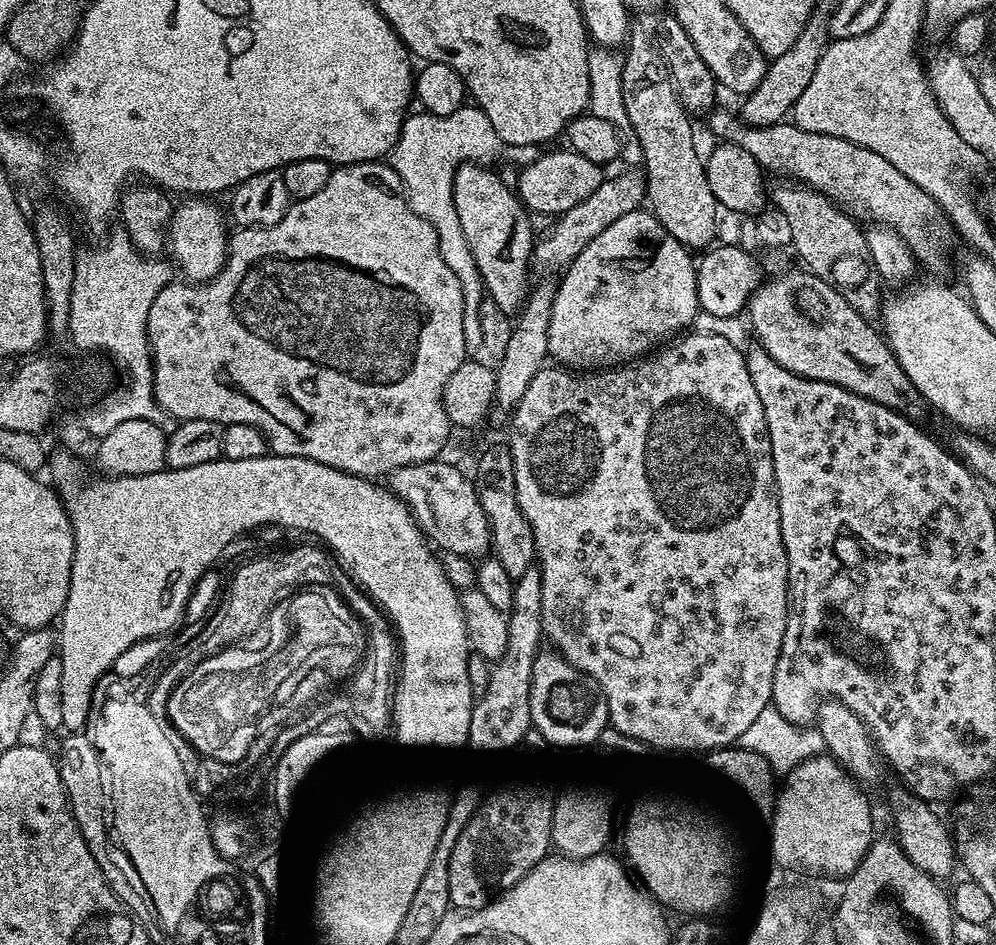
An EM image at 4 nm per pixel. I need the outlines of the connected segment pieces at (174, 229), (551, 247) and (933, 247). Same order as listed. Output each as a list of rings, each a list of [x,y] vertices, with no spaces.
[[[188,198],[185,204],[177,203],[168,221],[166,231],[166,248],[172,251],[171,263],[178,269],[185,281],[207,282],[222,270],[224,259],[228,256],[230,228],[224,225],[226,216],[212,205],[208,198]]]
[[[628,171],[632,172],[624,172],[621,176],[614,177],[613,180],[612,177],[605,178],[598,186],[598,190],[594,190],[594,194],[590,194],[590,198],[578,202],[578,206],[574,206],[574,210],[566,210],[561,216],[555,217],[553,224],[556,225],[541,240],[539,237],[535,241],[532,250],[532,264],[540,267],[544,274],[552,274],[555,268],[557,270],[567,268],[573,258],[590,241],[598,238],[598,234],[602,234],[602,230],[606,230],[606,226],[610,226],[610,222],[618,222],[618,218],[637,211],[646,200],[645,181],[639,171]]]
[[[713,109],[706,118],[715,139],[749,151],[765,173],[789,172],[793,181],[828,196],[853,217],[892,228],[904,239],[917,261],[930,271],[947,266],[950,228],[947,223],[936,224],[936,216],[941,215],[936,199],[922,190],[922,186],[910,182],[902,170],[890,166],[886,158],[846,139],[802,130],[786,120],[769,127],[754,127],[745,124],[737,115],[718,109]]]

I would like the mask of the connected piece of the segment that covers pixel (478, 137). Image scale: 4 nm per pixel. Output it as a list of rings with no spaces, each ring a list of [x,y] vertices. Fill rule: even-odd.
[[[478,106],[459,108],[457,112],[449,116],[432,116],[423,110],[417,111],[417,113],[417,116],[409,115],[405,119],[398,142],[391,150],[390,163],[398,174],[403,191],[406,193],[408,205],[419,216],[426,218],[426,222],[430,222],[430,226],[434,226],[434,230],[438,234],[438,250],[442,254],[446,266],[450,266],[450,270],[454,273],[454,278],[458,278],[458,286],[462,286],[464,347],[469,353],[476,354],[482,349],[480,307],[486,299],[486,293],[480,271],[474,262],[474,254],[470,254],[470,246],[466,246],[466,234],[462,234],[462,222],[458,222],[458,210],[454,210],[452,179],[456,173],[456,167],[460,164],[491,165],[493,163],[491,160],[502,151],[502,145],[500,139],[494,134],[494,126],[490,126],[490,118],[486,118],[486,114]]]

